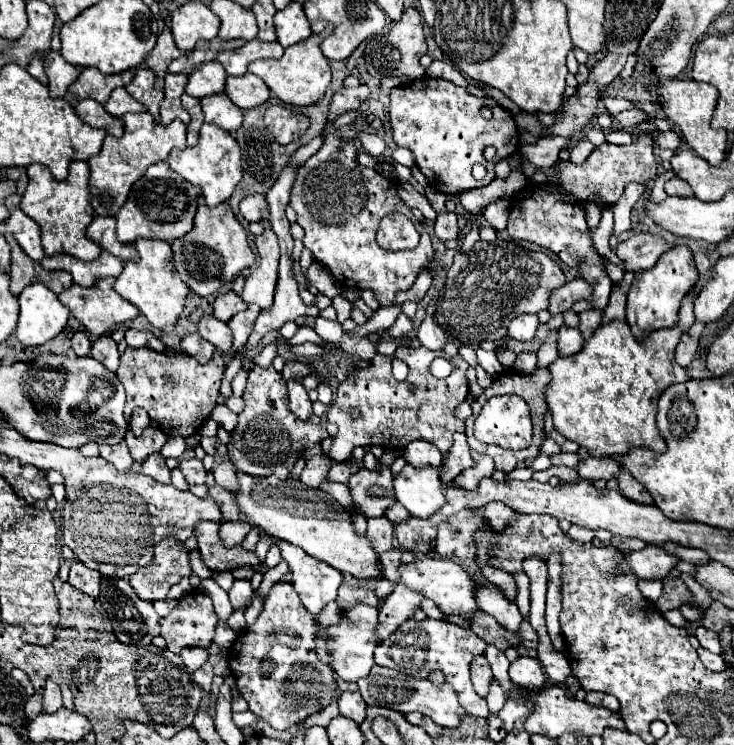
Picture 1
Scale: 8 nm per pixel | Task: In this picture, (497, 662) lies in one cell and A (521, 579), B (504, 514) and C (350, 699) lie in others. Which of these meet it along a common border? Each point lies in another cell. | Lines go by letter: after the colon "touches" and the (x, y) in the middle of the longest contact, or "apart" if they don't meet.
A: apart
B: apart
C: apart

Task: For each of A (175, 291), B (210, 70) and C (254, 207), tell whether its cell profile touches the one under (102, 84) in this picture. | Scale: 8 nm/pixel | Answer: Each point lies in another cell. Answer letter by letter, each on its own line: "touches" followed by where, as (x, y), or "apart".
A: apart
B: apart
C: apart

